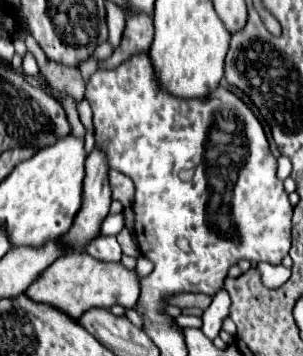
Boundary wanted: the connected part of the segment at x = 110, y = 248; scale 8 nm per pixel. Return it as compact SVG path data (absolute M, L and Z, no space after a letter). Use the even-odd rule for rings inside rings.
M98 236L98 238L94 238L86 246L86 252L90 256L94 256L96 260L104 260L104 262L118 262L122 258L122 248L116 242L116 236Z

